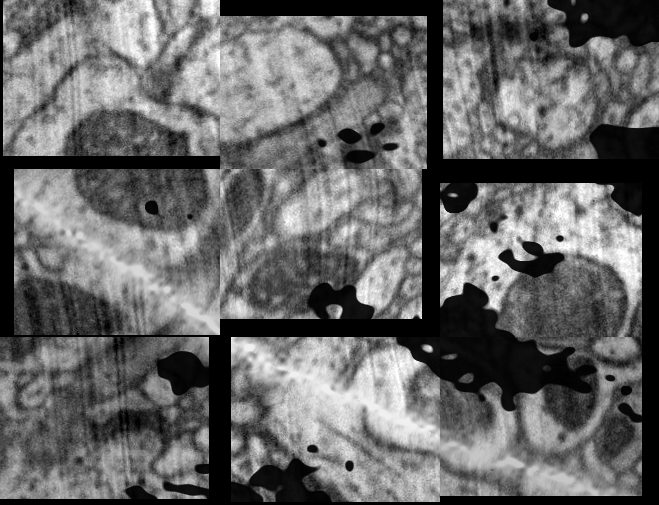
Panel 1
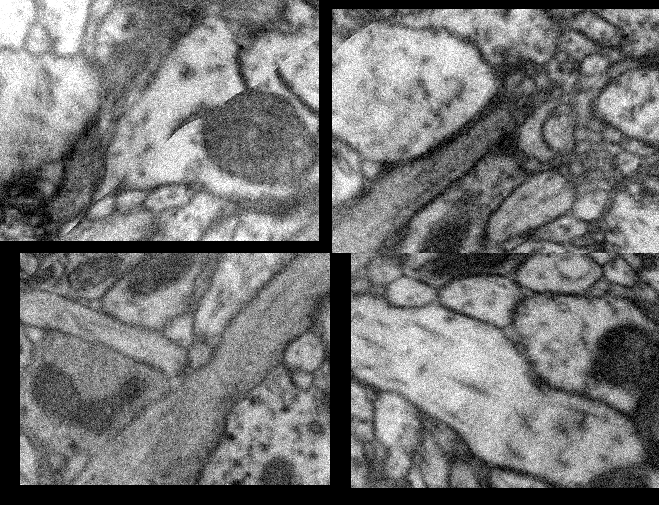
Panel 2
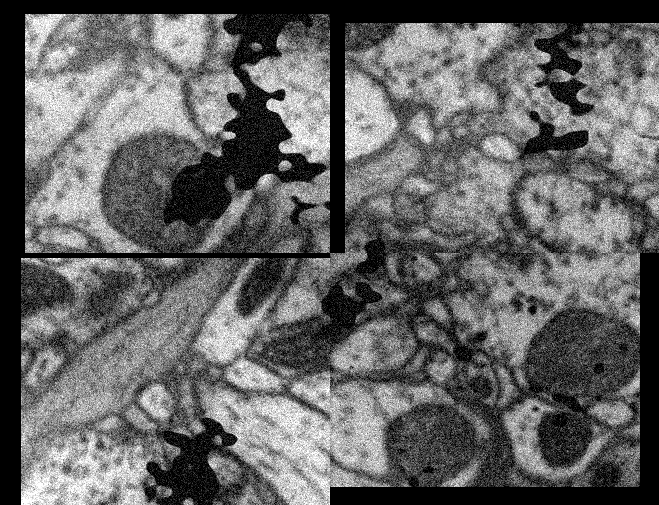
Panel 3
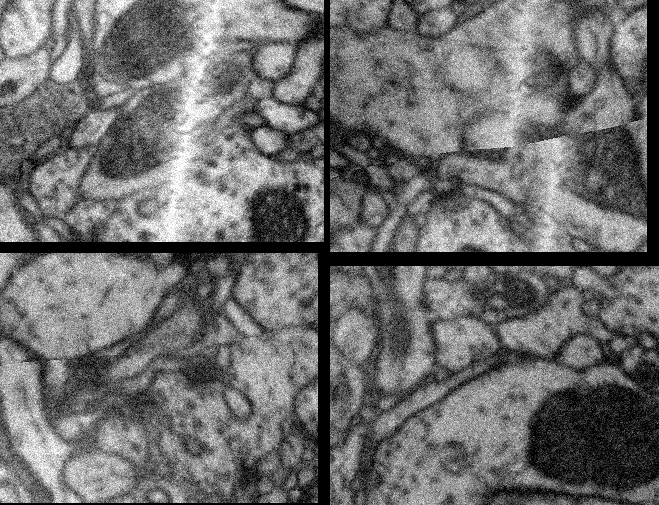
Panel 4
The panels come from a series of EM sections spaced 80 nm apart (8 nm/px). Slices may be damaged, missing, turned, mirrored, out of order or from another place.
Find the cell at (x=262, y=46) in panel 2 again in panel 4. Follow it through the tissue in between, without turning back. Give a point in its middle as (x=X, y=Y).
(x=67, y=305)

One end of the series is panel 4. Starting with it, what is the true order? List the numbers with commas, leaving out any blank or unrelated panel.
4, 1, 3, 2

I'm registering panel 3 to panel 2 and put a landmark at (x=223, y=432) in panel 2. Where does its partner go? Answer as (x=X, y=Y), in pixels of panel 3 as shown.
(x=57, y=469)

